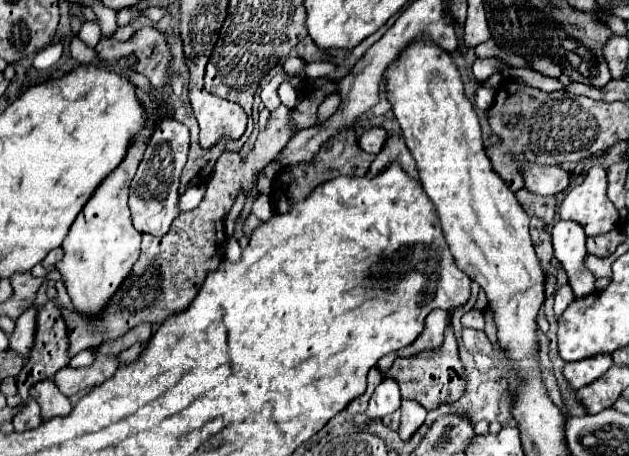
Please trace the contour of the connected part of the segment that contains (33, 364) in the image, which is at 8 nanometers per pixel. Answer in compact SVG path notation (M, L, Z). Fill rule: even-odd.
M48 301L44 307L40 307L36 311L36 337L34 337L34 345L30 351L30 357L26 361L26 365L22 367L22 371L18 373L16 381L18 381L18 393L22 399L28 399L28 391L34 383L42 381L42 379L52 379L62 367L68 365L68 353L66 353L66 345L68 345L68 333L66 333L66 323L60 317L60 309L54 301Z

